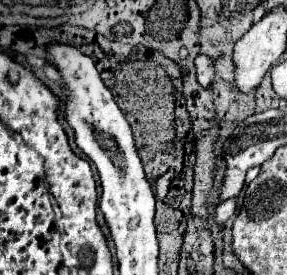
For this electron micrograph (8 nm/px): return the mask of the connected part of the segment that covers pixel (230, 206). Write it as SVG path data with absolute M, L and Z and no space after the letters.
M230 198L217 206L215 210L215 219L217 223L223 224L226 220L231 218L235 213L237 207L237 198Z

